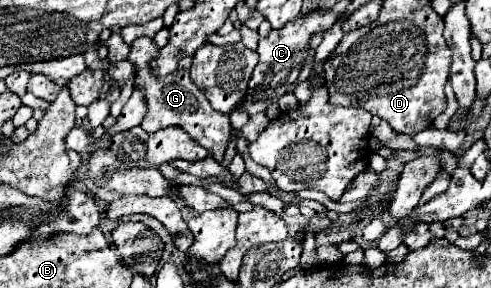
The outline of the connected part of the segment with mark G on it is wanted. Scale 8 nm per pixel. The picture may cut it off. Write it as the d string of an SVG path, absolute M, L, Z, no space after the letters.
M139 37L131 43L131 51L127 57L135 65L135 85L143 91L145 105L147 105L147 115L143 117L141 127L149 133L155 133L159 129L179 125L193 137L193 141L197 141L197 145L205 147L217 161L221 161L223 153L227 149L227 143L229 143L229 135L231 135L229 117L215 111L209 105L207 97L191 81L189 69L177 69L177 71L169 73L169 77L153 77L153 73L149 73L149 69L151 69L151 61L157 57L159 51L161 51L161 47L157 47L153 39Z

